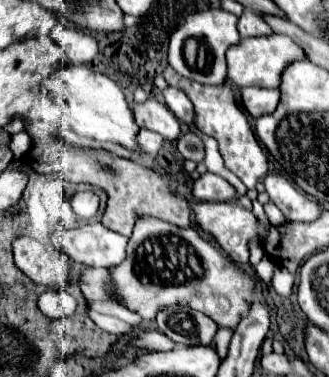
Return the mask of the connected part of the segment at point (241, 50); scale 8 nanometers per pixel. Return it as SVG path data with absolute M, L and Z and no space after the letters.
M271 33L267 37L251 37L251 39L243 39L241 45L233 45L233 49L229 49L227 53L227 79L233 85L239 87L247 87L247 85L255 85L255 87L267 87L267 89L275 89L281 85L281 75L283 71L295 63L295 61L303 61L307 59L303 49L287 35L279 35L279 33Z

